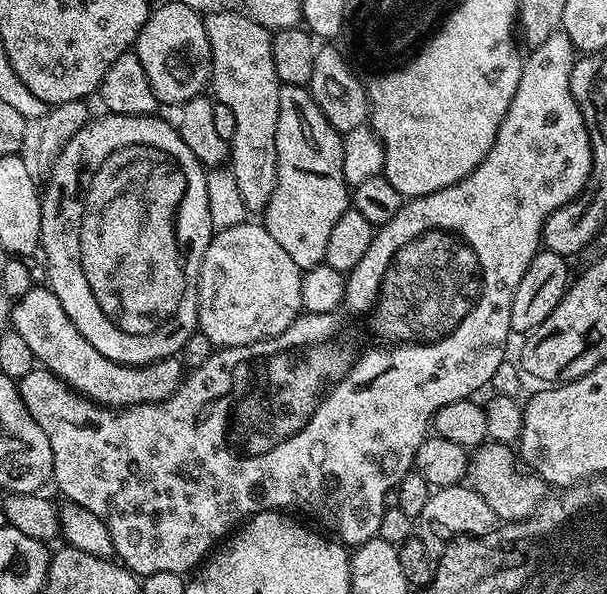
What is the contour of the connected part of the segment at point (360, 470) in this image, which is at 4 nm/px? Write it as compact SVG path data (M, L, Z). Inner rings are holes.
M558 30L545 37L541 45L530 48L529 54L523 61L517 93L501 121L501 129L487 156L477 165L477 169L473 169L461 181L445 189L437 189L437 193L408 198L403 208L384 227L376 230L365 257L357 261L352 271L346 272L347 293L342 309L316 315L303 313L279 336L257 340L243 347L216 350L200 367L190 368L184 374L179 388L168 399L156 403L103 407L84 395L78 395L68 383L61 381L42 365L36 365L32 371L25 373L25 377L17 380L21 399L57 453L57 479L59 477L59 491L64 495L62 498L66 502L76 503L78 507L89 509L93 517L101 517L111 534L118 562L132 575L144 577L160 572L179 575L194 572L216 550L217 545L222 544L251 516L262 511L308 515L303 517L316 519L320 528L328 527L323 529L348 549L357 548L378 536L382 517L388 508L386 495L394 492L414 468L417 449L427 438L435 414L445 405L472 398L476 394L474 391L481 390L483 386L486 388L497 367L505 359L503 350L507 347L507 335L512 334L513 293L517 293L517 285L521 277L525 277L525 269L529 269L529 261L533 261L535 254L541 250L545 221L555 212L566 208L567 204L576 202L584 194L591 177L589 133L581 109L571 92L571 74L577 58L575 46L562 30Z

